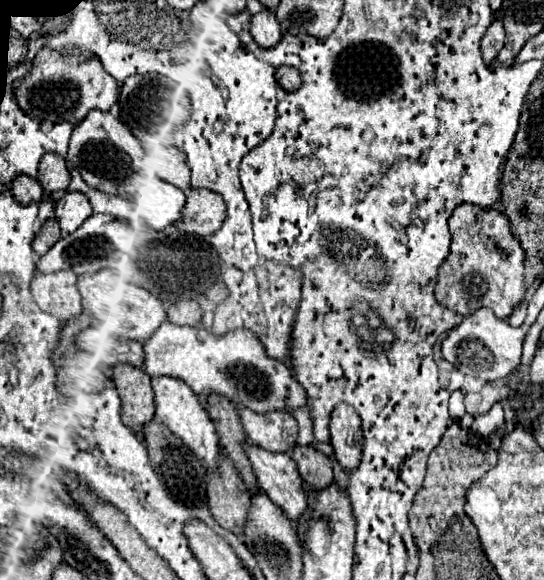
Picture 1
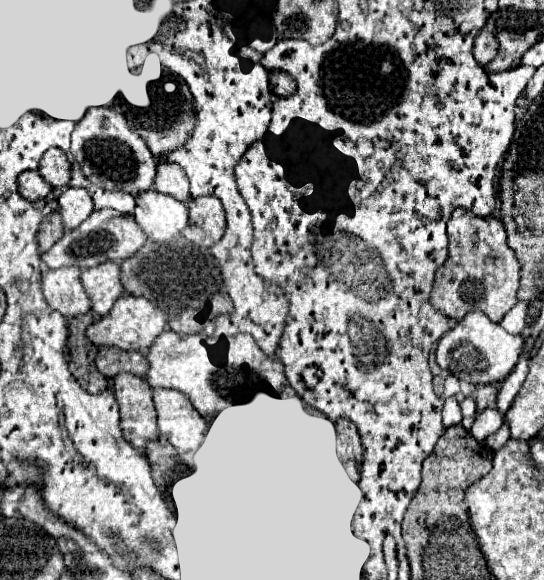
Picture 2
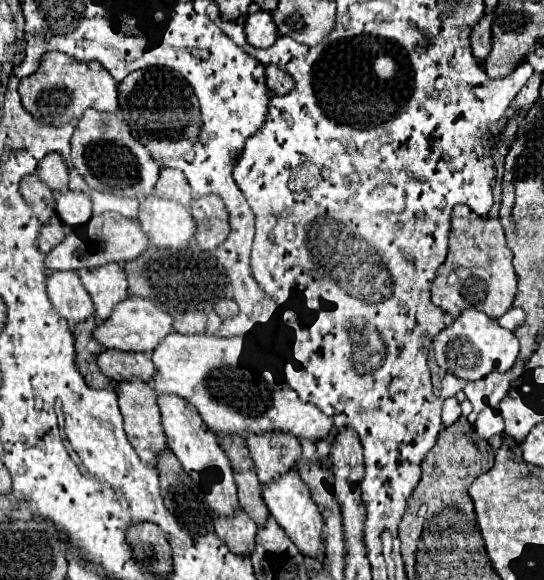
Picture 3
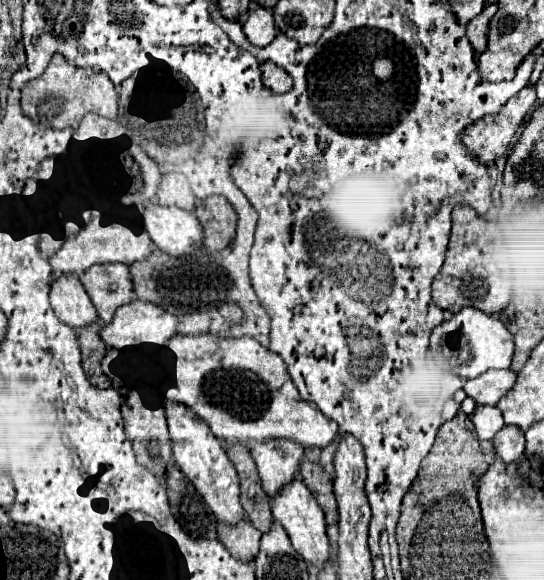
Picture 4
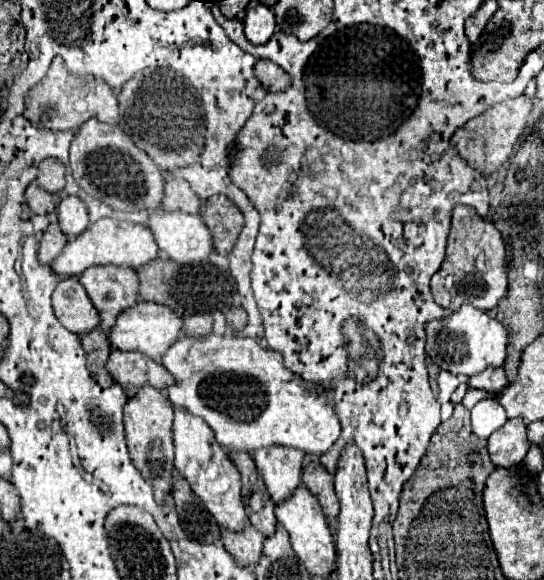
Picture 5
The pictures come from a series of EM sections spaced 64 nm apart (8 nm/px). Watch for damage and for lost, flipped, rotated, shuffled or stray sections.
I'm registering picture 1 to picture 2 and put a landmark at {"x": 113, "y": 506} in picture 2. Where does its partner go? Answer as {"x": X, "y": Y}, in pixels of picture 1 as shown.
{"x": 116, "y": 498}

